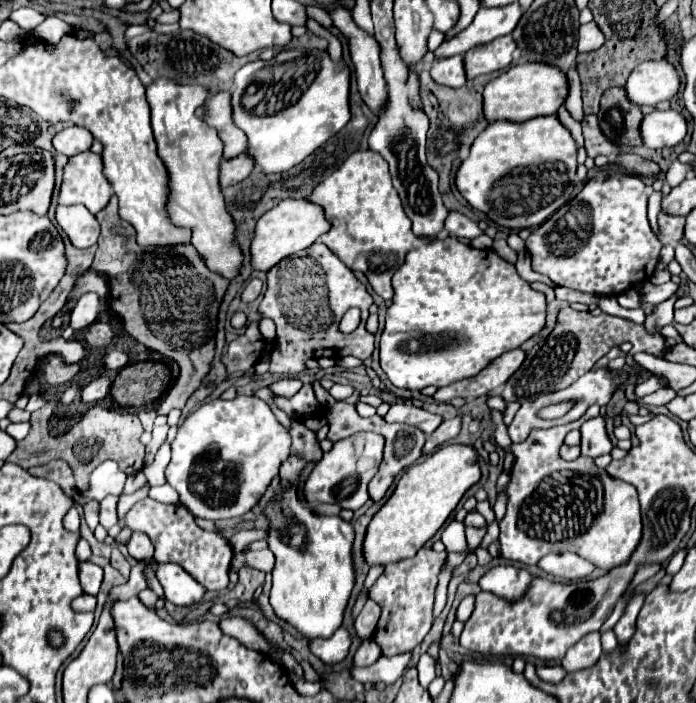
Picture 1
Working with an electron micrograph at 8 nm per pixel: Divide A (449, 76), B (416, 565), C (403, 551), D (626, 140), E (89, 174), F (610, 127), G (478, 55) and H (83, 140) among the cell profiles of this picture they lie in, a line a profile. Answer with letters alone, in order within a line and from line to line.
A
B
C
D F
E
G
H

